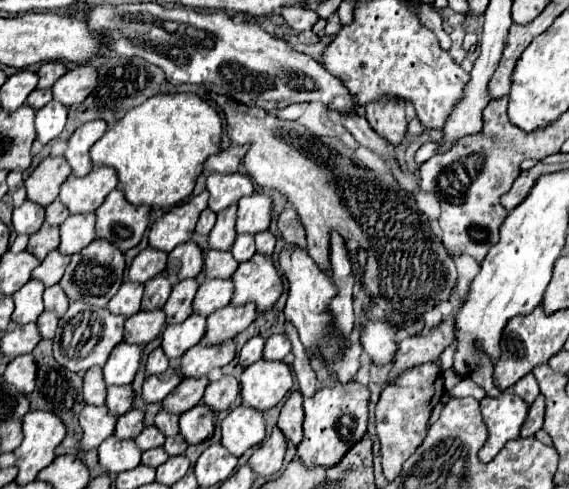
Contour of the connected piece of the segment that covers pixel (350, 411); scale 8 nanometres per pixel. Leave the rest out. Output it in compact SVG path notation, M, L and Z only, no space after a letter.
M332 376L332 384L320 388L312 398L304 398L304 440L298 446L296 456L306 466L332 466L336 464L354 442L358 442L368 426L370 388L352 380L342 384Z

